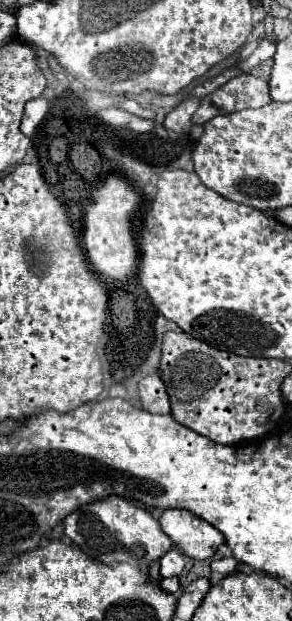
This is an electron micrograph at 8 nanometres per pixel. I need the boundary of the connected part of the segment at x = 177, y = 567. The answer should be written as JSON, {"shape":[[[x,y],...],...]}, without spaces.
{"shape":[[[171,547],[163,557],[161,557],[161,577],[171,577],[171,575],[181,575],[183,571],[183,555],[177,547]]]}

